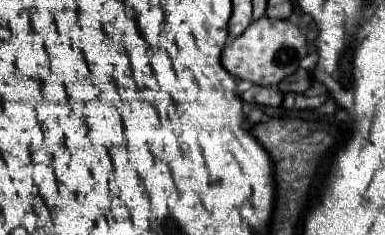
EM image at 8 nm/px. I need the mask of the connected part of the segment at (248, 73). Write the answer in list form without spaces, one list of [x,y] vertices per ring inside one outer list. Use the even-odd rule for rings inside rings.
[[[261,17],[259,21],[253,21],[243,35],[235,37],[223,47],[221,53],[221,65],[241,81],[251,81],[255,85],[263,87],[277,87],[281,79],[289,77],[297,63],[307,55],[307,39],[299,31],[297,25],[291,21],[273,21],[269,17]]]

